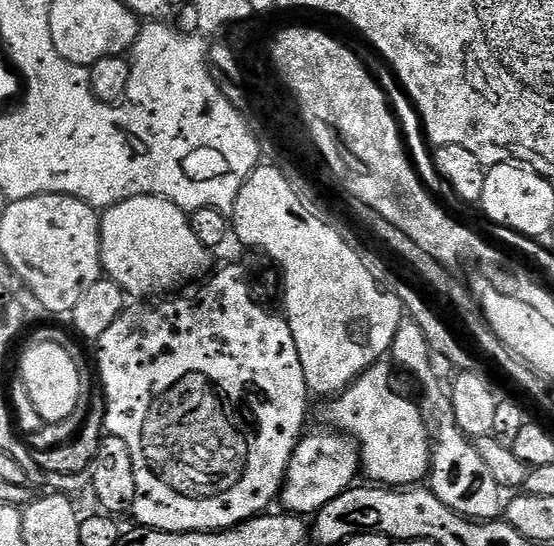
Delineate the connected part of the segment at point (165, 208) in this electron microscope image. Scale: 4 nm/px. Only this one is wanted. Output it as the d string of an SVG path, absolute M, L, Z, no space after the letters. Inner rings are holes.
M134 197L111 206L102 214L99 222L99 239L104 274L116 281L131 299L155 299L160 295L170 294L194 282L198 273L206 274L212 268L212 250L203 246L197 235L193 235L190 216L163 197Z

